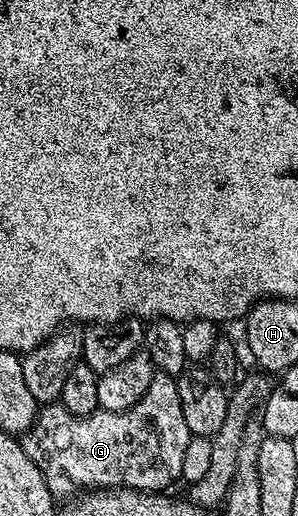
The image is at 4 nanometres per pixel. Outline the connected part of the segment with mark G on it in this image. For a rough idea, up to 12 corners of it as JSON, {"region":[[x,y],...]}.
{"region":[[177,378],[80,418],[42,405],[23,452],[54,499],[168,491],[190,437]]}

